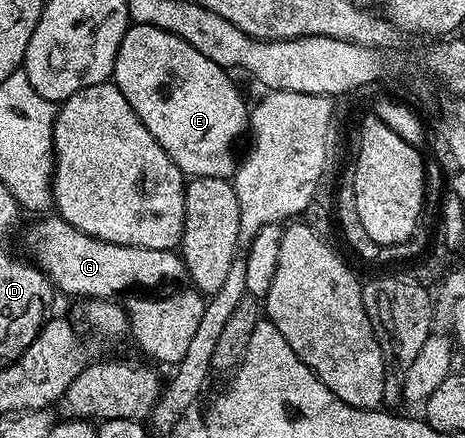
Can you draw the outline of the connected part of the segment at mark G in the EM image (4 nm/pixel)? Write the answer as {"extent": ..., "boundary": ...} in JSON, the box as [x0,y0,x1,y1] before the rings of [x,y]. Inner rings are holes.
{"extent":[24,214,186,300],"boundary":[[[55,214],[30,225],[24,232],[24,244],[28,247],[27,255],[59,291],[61,288],[68,296],[84,296],[88,300],[112,300],[132,293],[156,294],[171,289],[176,286],[171,284],[183,281],[186,276],[179,251],[150,250],[150,246],[122,246],[99,240]]]}

